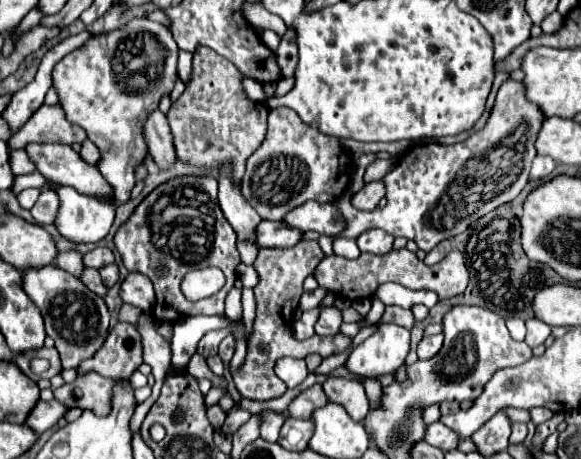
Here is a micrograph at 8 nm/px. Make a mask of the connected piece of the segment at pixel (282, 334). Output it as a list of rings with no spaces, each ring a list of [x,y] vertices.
[[[301,241],[299,245],[291,249],[275,249],[265,247],[259,251],[259,257],[255,261],[255,269],[259,273],[259,285],[255,287],[257,297],[257,317],[253,325],[253,337],[247,345],[247,357],[245,367],[239,369],[239,373],[233,375],[235,387],[245,399],[253,401],[269,401],[275,397],[281,397],[287,387],[281,385],[281,379],[275,375],[273,367],[275,361],[281,357],[295,357],[305,359],[311,353],[321,355],[323,359],[329,355],[335,355],[343,351],[351,339],[343,335],[333,337],[311,337],[307,341],[295,341],[291,337],[291,325],[293,325],[293,313],[299,305],[299,299],[303,295],[303,281],[315,271],[315,265],[323,259],[323,251],[317,241]]]

